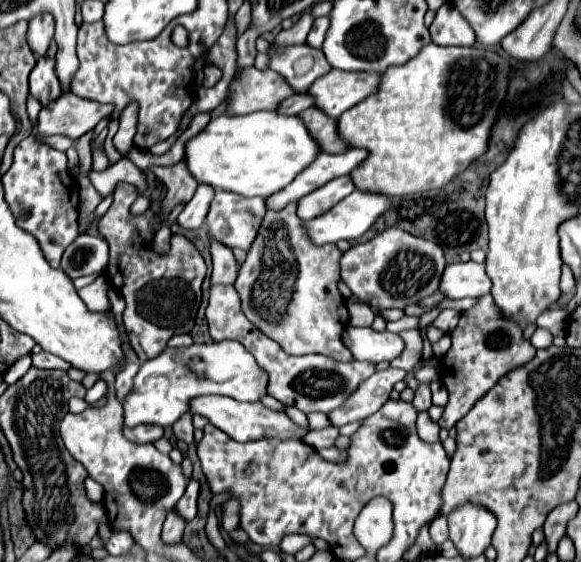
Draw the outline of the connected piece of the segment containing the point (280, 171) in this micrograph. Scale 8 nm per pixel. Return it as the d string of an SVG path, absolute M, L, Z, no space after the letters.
M256 111L248 115L218 115L184 145L184 163L190 175L204 185L214 189L224 189L238 193L242 197L270 197L278 189L284 189L300 171L304 171L320 153L320 147L306 131L304 123L298 117L278 115L274 111Z

